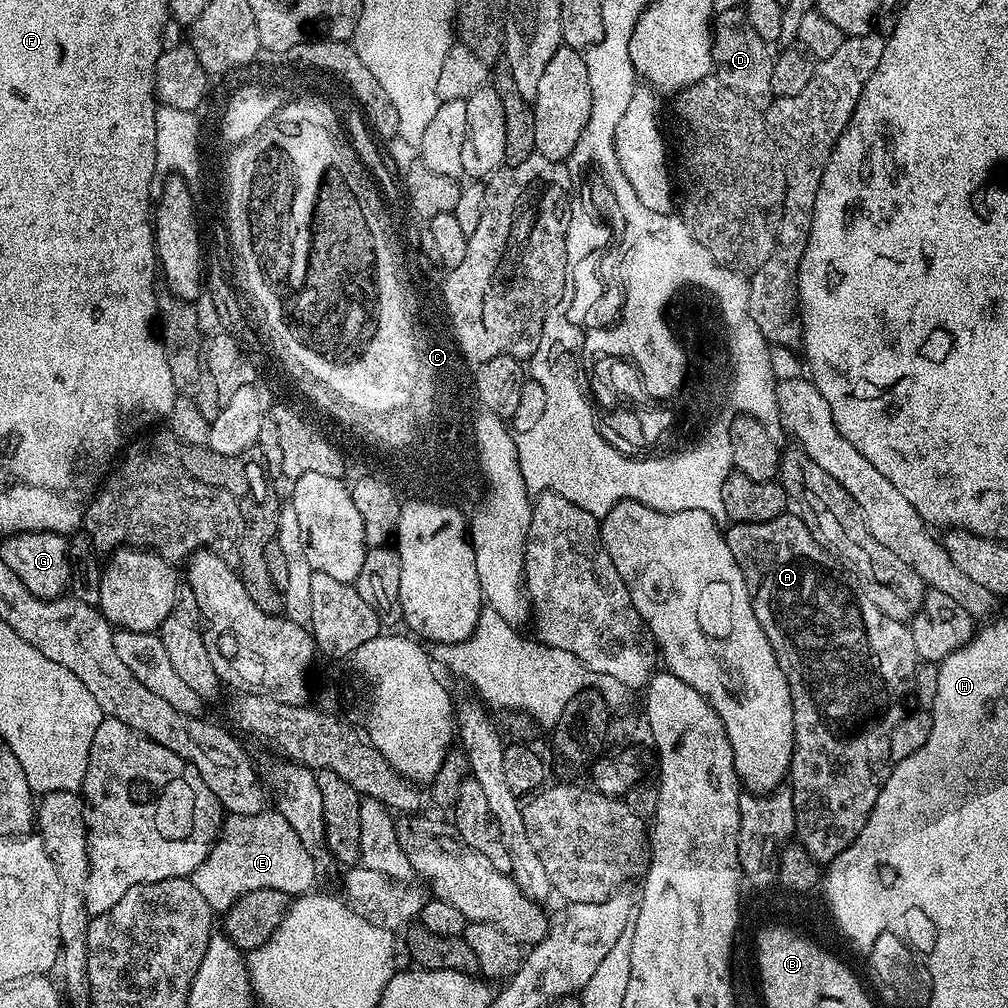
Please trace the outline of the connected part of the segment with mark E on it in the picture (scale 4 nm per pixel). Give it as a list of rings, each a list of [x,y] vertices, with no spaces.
[[[265,810],[246,814],[229,815],[220,825],[220,835],[212,849],[196,869],[192,871],[191,881],[194,890],[206,898],[213,913],[222,914],[239,896],[250,890],[273,888],[282,890],[290,898],[307,893],[316,878],[317,861],[302,846],[302,838],[275,810]]]

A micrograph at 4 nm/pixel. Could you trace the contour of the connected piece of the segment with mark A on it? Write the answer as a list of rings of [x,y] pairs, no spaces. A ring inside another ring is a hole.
[[[786,510],[778,518],[770,518],[766,522],[729,523],[724,537],[726,546],[730,546],[730,554],[734,554],[734,562],[738,562],[738,566],[742,570],[742,578],[746,582],[746,590],[750,594],[750,602],[754,606],[754,618],[758,618],[758,626],[762,626],[762,630],[766,630],[766,638],[770,638],[774,658],[778,658],[778,666],[782,666],[782,674],[788,676],[790,698],[794,710],[794,742],[796,743],[792,751],[790,769],[790,791],[794,798],[794,810],[796,811],[794,836],[815,861],[831,862],[838,854],[842,854],[842,850],[851,846],[854,838],[858,838],[862,826],[866,826],[866,818],[870,818],[870,810],[874,810],[874,802],[878,802],[878,794],[893,767],[894,761],[890,754],[890,734],[894,734],[894,726],[898,726],[898,722],[906,714],[904,703],[913,695],[912,679],[918,663],[912,629],[905,621],[886,618],[886,614],[882,614],[882,610],[878,610],[878,606],[874,606],[874,602],[870,602],[870,598],[866,598],[864,591],[858,587],[857,581],[850,575],[849,569],[817,540],[803,515],[791,516],[791,511]]]

